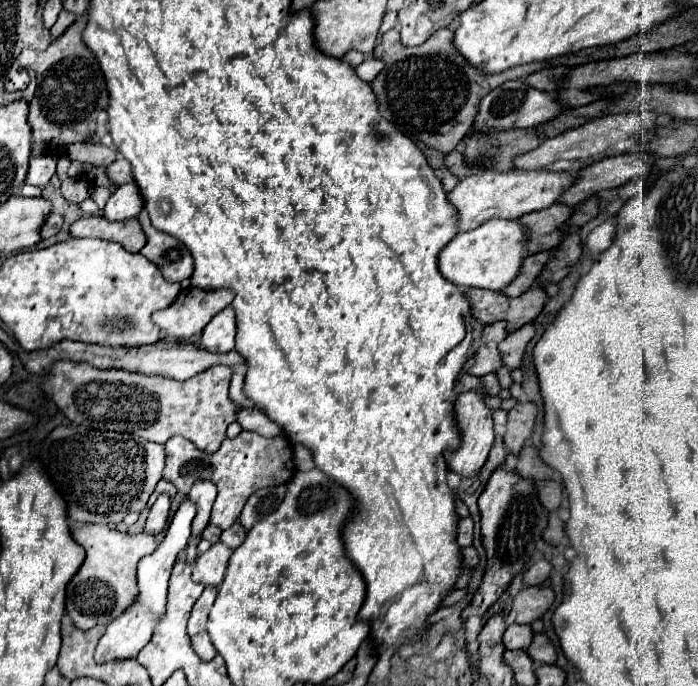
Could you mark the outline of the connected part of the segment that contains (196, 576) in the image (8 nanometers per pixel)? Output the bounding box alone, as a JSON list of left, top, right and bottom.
[193,542,231,586]

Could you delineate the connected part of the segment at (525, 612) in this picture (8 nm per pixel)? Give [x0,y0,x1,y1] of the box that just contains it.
[511,586,555,624]

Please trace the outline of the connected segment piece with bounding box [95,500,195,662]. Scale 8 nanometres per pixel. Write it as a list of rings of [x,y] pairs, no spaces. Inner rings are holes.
[[[185,500],[177,514],[171,520],[171,526],[163,538],[163,542],[157,546],[157,550],[145,558],[141,558],[139,568],[137,568],[137,588],[139,594],[135,598],[135,602],[113,622],[107,624],[97,650],[95,650],[95,660],[97,662],[107,662],[107,660],[119,660],[119,658],[135,658],[143,646],[147,646],[147,642],[151,640],[155,626],[161,622],[161,618],[165,616],[165,604],[167,604],[167,582],[173,570],[173,564],[179,556],[179,552],[185,548],[189,534],[191,534],[191,520],[195,516],[195,508],[189,500]]]

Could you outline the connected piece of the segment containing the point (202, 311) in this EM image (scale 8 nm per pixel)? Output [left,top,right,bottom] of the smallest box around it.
[151,286,233,340]

